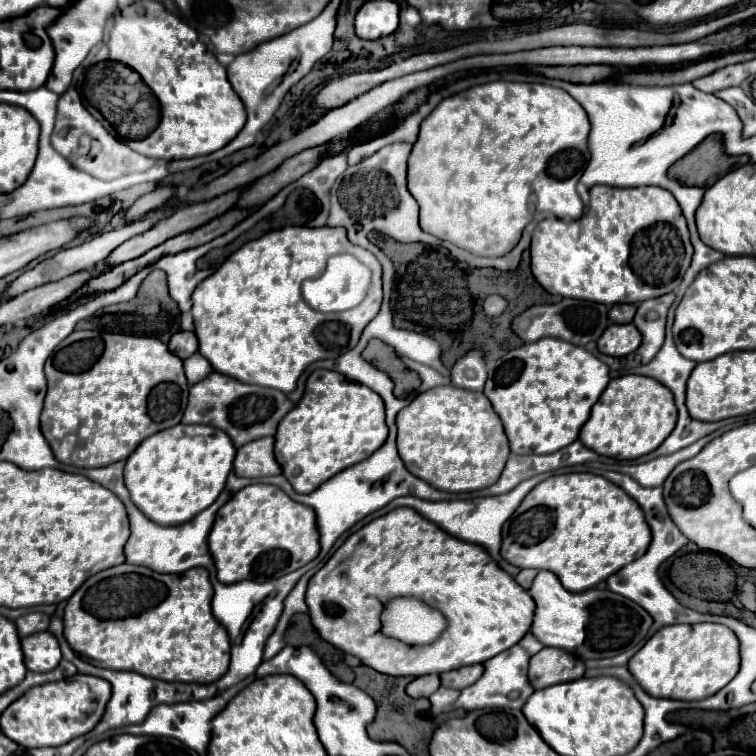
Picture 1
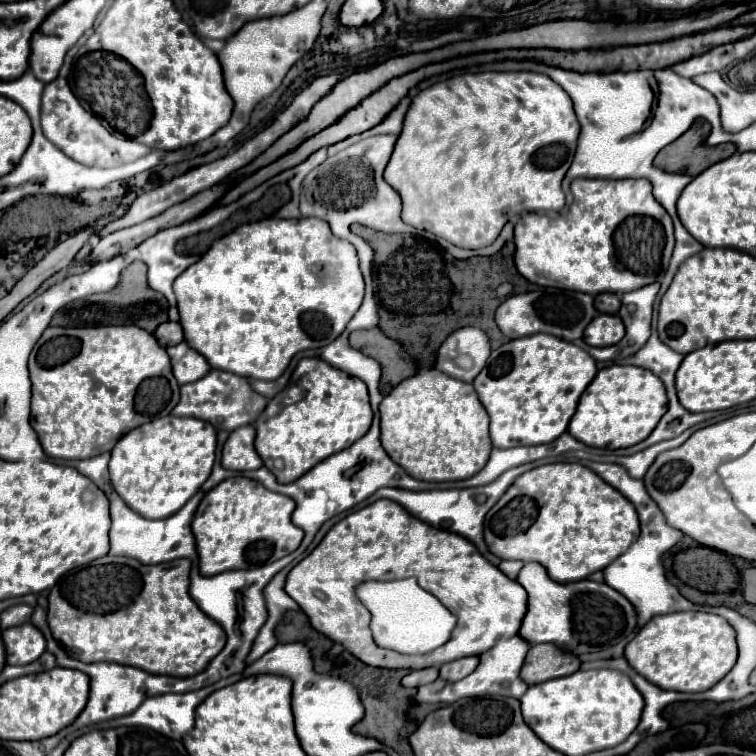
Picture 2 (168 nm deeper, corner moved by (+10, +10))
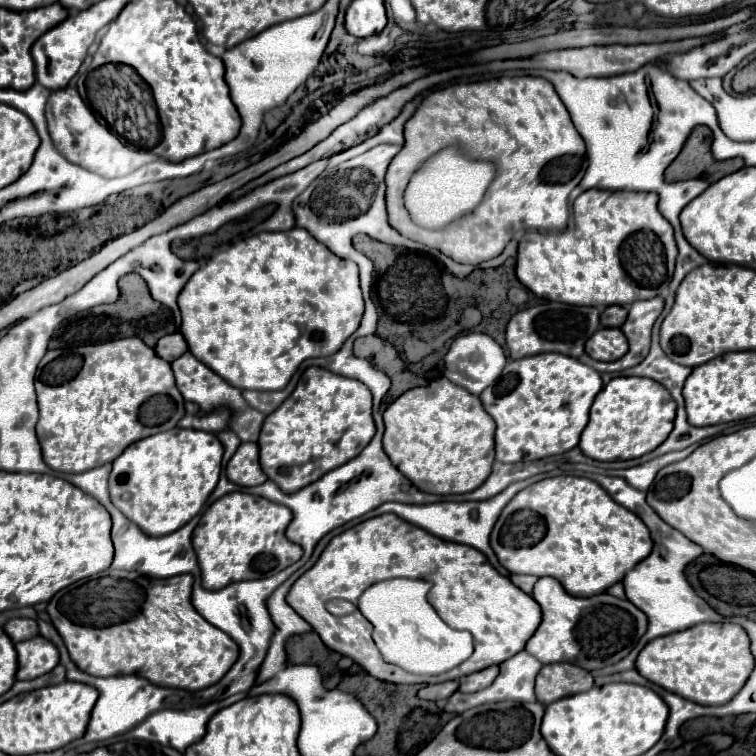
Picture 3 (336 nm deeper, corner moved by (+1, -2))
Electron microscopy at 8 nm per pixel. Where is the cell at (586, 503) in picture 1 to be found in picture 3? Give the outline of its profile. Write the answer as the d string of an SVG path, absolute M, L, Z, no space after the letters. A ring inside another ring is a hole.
M556 476L524 488L510 500L492 530L490 546L510 574L552 576L574 596L596 596L622 582L626 572L652 552L652 538L646 524L634 512L616 504L596 482L578 476Z

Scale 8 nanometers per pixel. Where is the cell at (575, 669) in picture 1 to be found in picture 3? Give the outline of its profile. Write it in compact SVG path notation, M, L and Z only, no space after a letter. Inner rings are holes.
M556 662L542 666L536 678L536 698L538 702L552 704L554 700L586 692L594 686L594 676L570 662Z

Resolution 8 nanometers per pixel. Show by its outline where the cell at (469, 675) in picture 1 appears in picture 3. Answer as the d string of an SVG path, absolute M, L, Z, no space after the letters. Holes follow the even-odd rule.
M490 666L490 668L484 668L480 672L462 676L458 680L460 682L460 692L478 692L482 688L488 688L494 682L494 678L498 676L498 672L500 672L498 666Z

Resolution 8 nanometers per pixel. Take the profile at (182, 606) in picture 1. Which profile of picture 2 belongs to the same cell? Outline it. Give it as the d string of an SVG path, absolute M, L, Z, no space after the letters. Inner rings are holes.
M103 556L89 566L73 570L51 588L49 594L49 628L53 638L81 662L121 662L141 668L149 674L167 676L193 676L203 672L209 662L223 650L223 628L203 614L189 594L189 560L173 560L167 564L145 566L139 560L125 556Z

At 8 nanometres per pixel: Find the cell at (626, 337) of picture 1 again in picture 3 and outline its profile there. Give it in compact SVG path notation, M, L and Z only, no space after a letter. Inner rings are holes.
M600 328L586 342L586 354L600 362L612 362L628 352L628 340L620 328Z

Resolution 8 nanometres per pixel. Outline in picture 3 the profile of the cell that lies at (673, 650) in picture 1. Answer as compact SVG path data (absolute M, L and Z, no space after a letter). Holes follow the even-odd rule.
M732 622L696 624L648 642L636 660L636 668L650 682L696 704L730 702L748 680L754 658L750 654L750 638L742 626Z

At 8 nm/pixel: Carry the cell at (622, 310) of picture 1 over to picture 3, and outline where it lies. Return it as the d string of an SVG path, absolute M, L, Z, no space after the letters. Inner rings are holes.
M608 306L600 314L600 324L606 328L620 328L628 316L628 310L624 306Z

